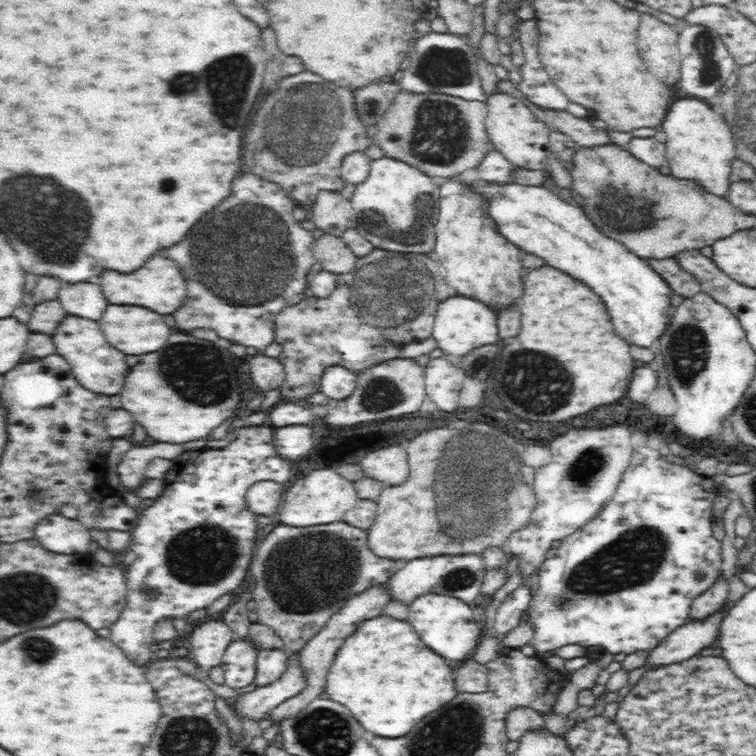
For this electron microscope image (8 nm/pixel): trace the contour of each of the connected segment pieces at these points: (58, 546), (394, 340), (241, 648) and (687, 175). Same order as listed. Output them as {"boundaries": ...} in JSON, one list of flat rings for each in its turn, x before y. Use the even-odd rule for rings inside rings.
{"boundaries":[[[56,514,37,524,33,538,38,539,45,550,68,556,87,553,91,542,90,531,77,518,69,519]],[[374,248,370,254,357,259,352,272,346,273,345,275,336,275,336,290,334,290,328,298,316,298,316,296,307,294,304,300,301,299,298,304,285,308,285,310,275,318,276,342,280,343,283,348,282,354,277,359,283,364,286,373,284,382,280,386,281,396,289,400,307,400,306,398,320,391,320,378,322,372,324,372,325,368,330,366,342,366,352,372,358,373,392,358,412,358,412,360,414,360,414,358,418,358,418,356,422,356,422,354,429,354,432,352,432,350,436,348,434,337,431,336,431,329,434,328,435,312,438,312,438,305,442,304,442,301,456,295,456,291,446,284,443,274,443,268,433,259,432,254,395,253]],[[234,640,226,648,221,660,226,686,243,689,254,683,258,650,248,641]],[[684,97,670,105,660,130,666,134,665,157,666,164,670,166,670,175,682,180,692,180,700,184,706,193,726,200,732,183,730,164,737,156,733,132,730,132,724,116,700,99]]]}

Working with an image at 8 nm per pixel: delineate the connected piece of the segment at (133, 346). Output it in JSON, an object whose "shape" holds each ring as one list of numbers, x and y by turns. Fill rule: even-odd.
{"shape":[[109,304,99,320,105,339,124,354,145,355,159,351,166,346,174,329,164,322,161,314,149,308]]}

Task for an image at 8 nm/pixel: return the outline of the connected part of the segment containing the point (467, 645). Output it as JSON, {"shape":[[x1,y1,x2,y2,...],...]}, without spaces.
{"shape":[[436,594,422,595,407,608,407,621,424,644,453,665,468,660,482,637,482,627,474,621,474,608,462,600]]}

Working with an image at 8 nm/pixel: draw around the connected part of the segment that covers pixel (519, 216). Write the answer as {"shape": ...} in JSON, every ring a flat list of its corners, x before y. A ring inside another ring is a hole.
{"shape":[[488,182,482,184,466,184,470,192,482,197,487,202,488,219,494,221,496,232,500,233,509,243,520,247,524,254,536,254,545,260,549,267,556,268,562,273,584,283,592,293,602,299,610,320,614,324,616,334,642,348,654,347,659,338,666,332,671,321,670,298,674,294,670,285,648,263,647,259,630,252,622,243,606,236,588,219,582,208,571,202,563,201,542,185,520,185,516,182]]}

